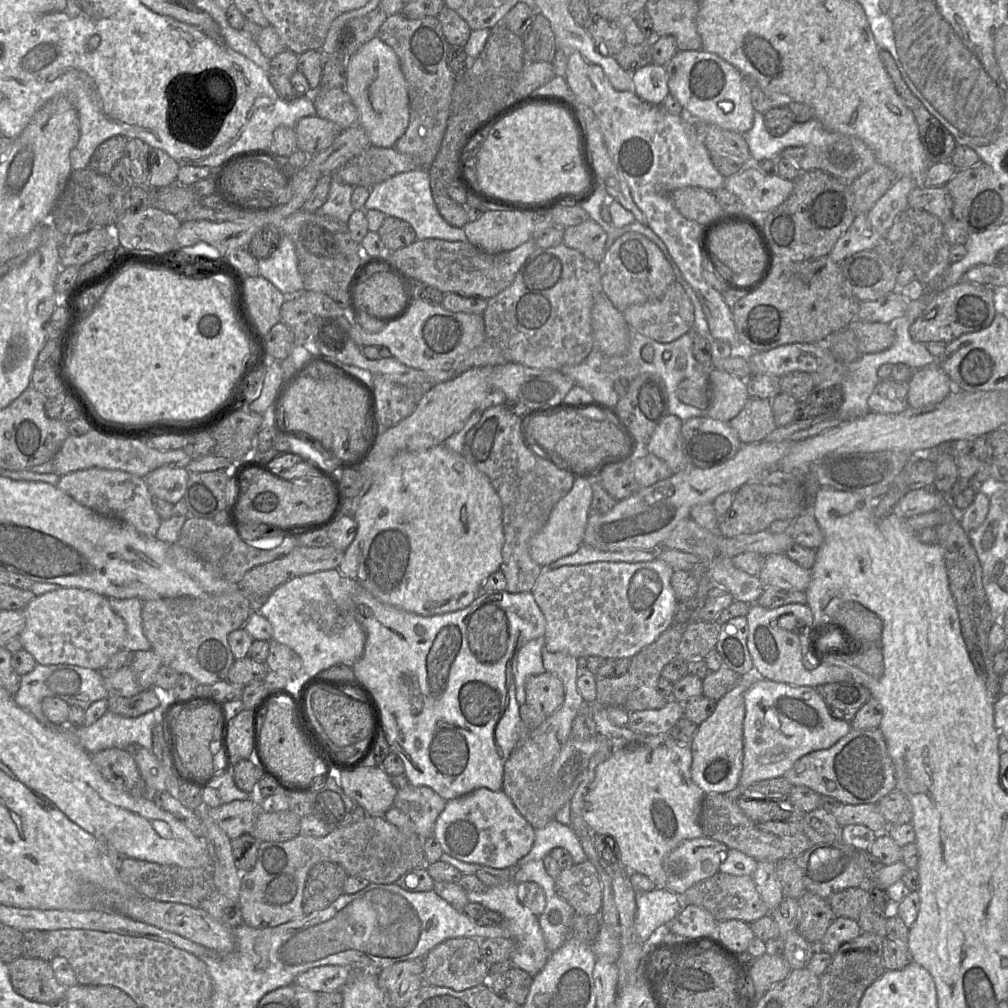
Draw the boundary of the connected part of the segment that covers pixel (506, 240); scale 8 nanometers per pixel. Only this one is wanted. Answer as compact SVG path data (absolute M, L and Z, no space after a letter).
M500 209L486 210L473 222L463 227L468 242L489 254L508 252L533 239L532 214Z

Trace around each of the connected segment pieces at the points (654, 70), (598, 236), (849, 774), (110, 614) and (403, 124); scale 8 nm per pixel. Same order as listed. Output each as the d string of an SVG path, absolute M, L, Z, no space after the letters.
M649 64L638 69L632 75L632 79L635 94L647 103L662 105L664 99L670 93L665 66Z
M589 219L579 225L567 227L563 232L564 245L577 250L596 263L602 261L608 236L597 222Z
M851 729L832 747L798 759L783 776L793 786L807 786L842 804L874 804L896 788L895 768L879 729Z
M61 587L36 596L25 608L25 628L18 636L22 649L30 653L37 664L71 664L98 671L117 651L122 649L126 624L109 604L109 599L90 590Z
M378 37L365 43L346 62L344 90L359 113L359 124L365 129L370 144L394 147L409 125L407 83L394 50Z

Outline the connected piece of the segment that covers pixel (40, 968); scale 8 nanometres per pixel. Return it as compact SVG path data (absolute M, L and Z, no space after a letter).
M21 956L8 963L8 970L13 989L28 1000L49 1004L65 998L67 988L57 981L50 961Z

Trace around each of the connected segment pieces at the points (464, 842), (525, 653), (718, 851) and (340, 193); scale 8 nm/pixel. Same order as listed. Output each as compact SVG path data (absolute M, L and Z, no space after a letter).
M481 787L447 800L436 820L433 836L443 852L458 860L493 868L508 868L530 852L535 832L502 789L492 791Z
M539 637L527 642L518 652L514 668L516 699L519 705L526 703L525 680L546 670L543 666L542 649L545 638Z
M706 837L683 841L663 862L666 889L682 894L694 884L719 872L729 848Z
M337 171L331 175L331 184L327 201L318 210L321 214L348 223L349 217L354 211L351 204L351 196L354 186L343 183Z

